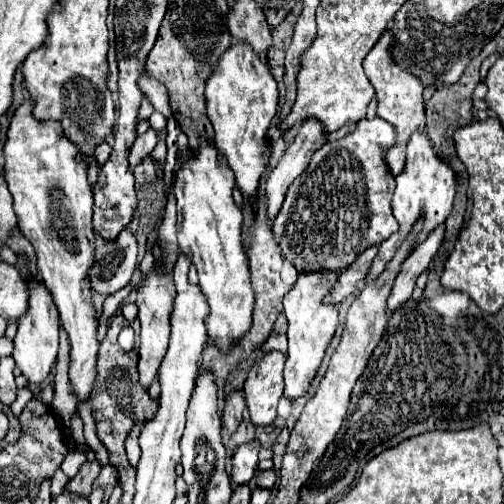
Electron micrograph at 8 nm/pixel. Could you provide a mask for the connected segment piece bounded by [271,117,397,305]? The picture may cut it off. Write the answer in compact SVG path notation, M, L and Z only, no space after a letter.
M375 117L373 121L361 119L361 123L357 123L353 133L349 133L343 139L329 141L313 153L307 169L289 187L283 207L273 221L271 231L279 241L281 253L289 255L287 259L295 265L299 273L323 271L323 269L339 273L333 289L329 291L323 303L335 305L341 303L351 293L355 293L361 281L365 279L373 257L377 255L377 247L371 245L379 245L381 241L385 241L389 235L397 231L397 219L391 213L391 189L387 181L389 169L385 167L385 151L393 143L395 143L395 131L387 121L379 117Z

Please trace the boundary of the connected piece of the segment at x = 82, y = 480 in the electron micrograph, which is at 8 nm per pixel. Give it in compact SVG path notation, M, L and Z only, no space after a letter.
M97 461L93 463L85 463L79 473L67 483L67 491L79 495L79 497L89 497L91 495L91 485L93 485L93 479L99 475L101 467Z

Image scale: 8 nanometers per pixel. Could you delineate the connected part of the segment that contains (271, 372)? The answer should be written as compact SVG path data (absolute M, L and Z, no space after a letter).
M265 353L249 371L243 391L247 391L247 409L253 425L271 425L277 417L277 403L283 397L285 353Z

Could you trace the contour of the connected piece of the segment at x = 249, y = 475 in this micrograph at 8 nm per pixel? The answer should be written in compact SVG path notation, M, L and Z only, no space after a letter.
M259 441L243 443L233 453L233 465L231 465L231 481L241 485L249 483L255 477L257 471L257 453L259 453Z

